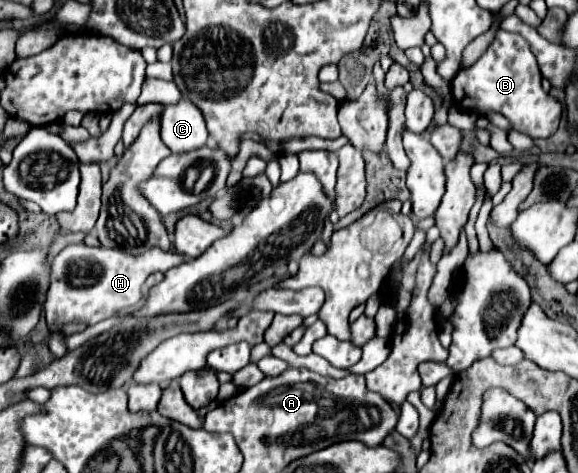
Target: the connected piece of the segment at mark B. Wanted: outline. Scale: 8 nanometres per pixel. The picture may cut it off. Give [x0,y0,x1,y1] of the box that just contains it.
[450,29,562,139]

